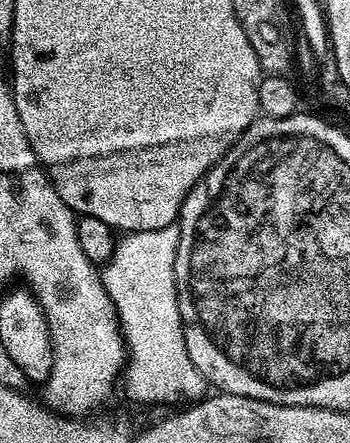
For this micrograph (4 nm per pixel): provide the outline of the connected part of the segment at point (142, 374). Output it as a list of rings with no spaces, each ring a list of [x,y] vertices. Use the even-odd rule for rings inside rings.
[[[177,223],[164,229],[131,231],[116,243],[111,260],[103,265],[101,278],[115,305],[126,349],[122,383],[127,394],[148,404],[182,404],[202,398],[208,383],[186,352],[185,334],[178,308],[174,260],[177,258]]]

